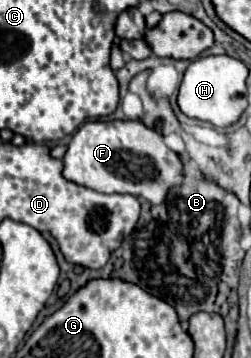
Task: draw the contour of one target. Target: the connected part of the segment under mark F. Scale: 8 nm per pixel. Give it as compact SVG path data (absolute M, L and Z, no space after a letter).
M95 120L85 122L71 138L67 154L63 158L63 176L71 182L77 182L81 186L87 186L97 192L105 194L131 194L141 196L151 204L159 204L165 200L167 192L173 186L183 184L183 162L179 154L169 150L169 146L163 142L161 132L147 128L143 122L131 122L131 120Z

